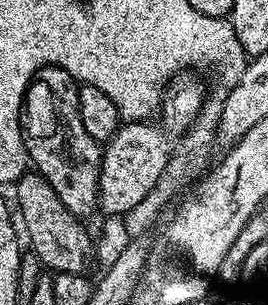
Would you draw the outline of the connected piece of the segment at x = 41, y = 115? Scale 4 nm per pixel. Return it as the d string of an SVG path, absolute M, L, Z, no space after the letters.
M45 65L33 75L32 82L24 93L22 124L28 161L36 164L33 165L35 172L41 173L50 183L50 187L54 187L58 199L66 203L66 207L75 217L88 219L92 212L95 214L100 200L102 145L90 135L86 135L86 127L82 127L82 115L78 115L78 83L65 69L57 65Z

